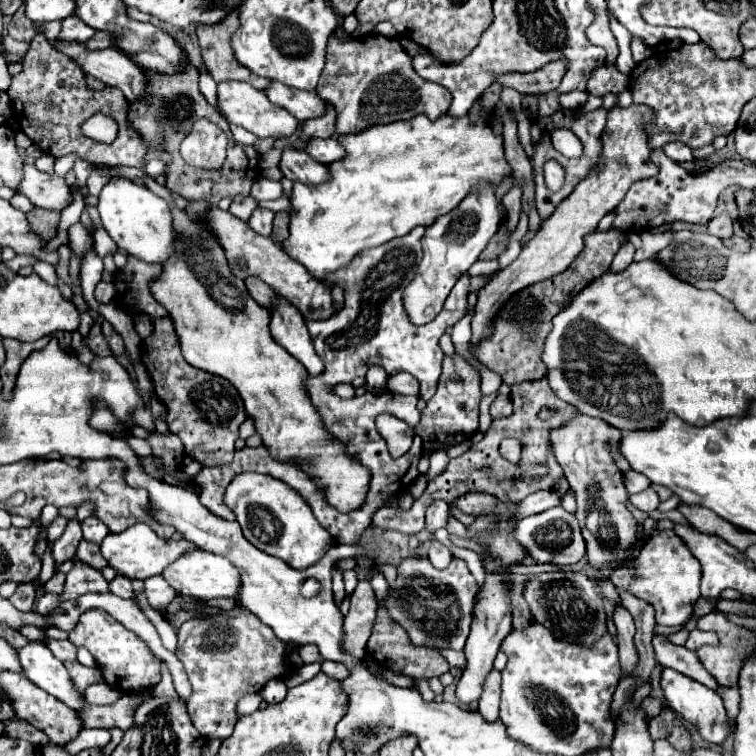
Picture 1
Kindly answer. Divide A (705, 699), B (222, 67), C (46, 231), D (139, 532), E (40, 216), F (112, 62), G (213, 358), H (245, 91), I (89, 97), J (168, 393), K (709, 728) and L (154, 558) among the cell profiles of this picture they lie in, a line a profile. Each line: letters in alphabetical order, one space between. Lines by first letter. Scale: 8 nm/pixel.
A K
B
C E
D L
F
G
H
I
J

